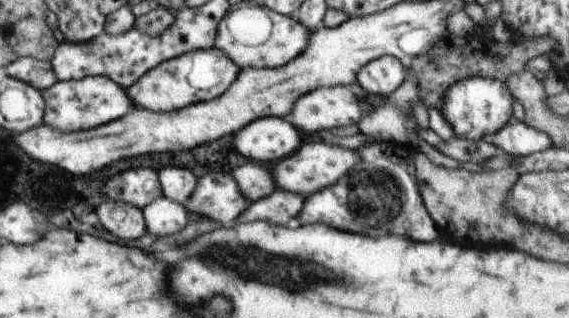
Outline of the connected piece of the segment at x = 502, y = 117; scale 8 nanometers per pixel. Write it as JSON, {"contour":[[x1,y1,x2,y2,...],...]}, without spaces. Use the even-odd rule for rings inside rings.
{"contour":[[472,76,454,82,443,95,440,107,443,118,449,123,456,137,476,141,489,133,500,131,512,117,513,95,506,83,492,78]]}

